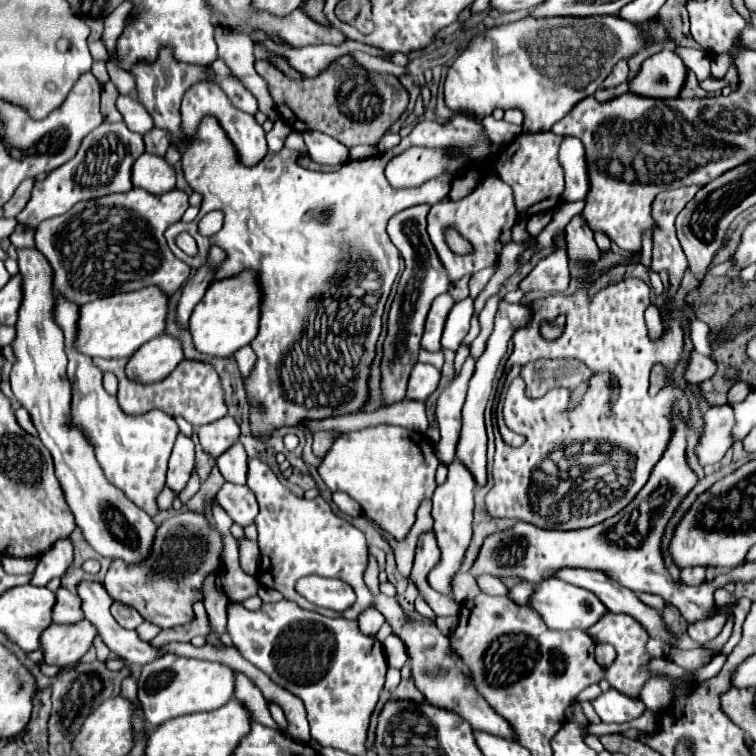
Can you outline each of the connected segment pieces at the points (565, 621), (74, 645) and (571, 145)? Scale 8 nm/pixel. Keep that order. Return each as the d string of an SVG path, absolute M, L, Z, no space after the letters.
M559 578L541 580L535 586L535 592L527 604L531 610L535 610L543 618L545 626L551 630L571 630L571 628L587 630L607 612L607 608L599 602L599 598L595 598L595 594L591 594L589 590L583 590L583 588L571 586Z
M89 620L75 624L51 624L41 638L45 664L69 666L79 662L93 646L97 634L97 628Z
M567 136L561 150L559 162L565 170L565 202L585 200L589 194L589 178L587 178L587 162L585 162L585 148L579 138Z

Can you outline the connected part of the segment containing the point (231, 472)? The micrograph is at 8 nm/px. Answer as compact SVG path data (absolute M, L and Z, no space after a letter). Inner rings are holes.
M235 442L229 450L225 450L217 458L219 472L227 482L233 484L245 484L247 480L247 452L241 442Z

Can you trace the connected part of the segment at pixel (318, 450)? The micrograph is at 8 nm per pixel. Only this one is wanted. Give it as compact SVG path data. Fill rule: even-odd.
M317 432L317 434L313 434L313 452L317 456L323 456L327 452L327 448L331 446L333 440L335 440L335 434L333 432L327 432L327 434Z

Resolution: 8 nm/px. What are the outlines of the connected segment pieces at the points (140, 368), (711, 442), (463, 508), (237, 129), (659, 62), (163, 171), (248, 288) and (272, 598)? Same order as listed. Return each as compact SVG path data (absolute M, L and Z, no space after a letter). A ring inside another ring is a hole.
M159 336L143 344L127 362L127 376L131 380L151 384L167 378L183 360L183 346L173 336Z
M729 404L715 406L705 414L705 422L707 426L697 446L701 466L717 464L725 456L725 452L733 446L733 426L735 426L733 408Z
M453 462L449 466L449 476L447 482L443 486L437 486L435 494L433 494L433 532L437 538L437 546L441 550L441 560L439 564L431 570L429 574L429 584L433 590L451 596L451 582L453 576L457 574L457 570L463 564L465 552L471 544L471 522L473 522L473 490L475 490L475 480L471 478L471 474L467 474L467 470L463 470L463 466L459 462Z
M197 82L183 96L183 104L181 104L181 120L183 120L181 132L185 132L183 136L187 136L187 142L193 138L193 134L197 130L197 122L201 118L205 118L205 116L217 118L219 126L225 130L227 138L235 146L235 152L237 152L241 164L253 166L253 164L257 164L257 162L263 160L263 156L267 154L267 142L265 142L265 132L263 132L261 124L257 124L257 120L251 114L245 114L239 108L235 108L229 102L227 94L221 90L221 86L215 84L215 82Z
M663 50L643 62L641 72L629 80L629 90L651 98L675 98L679 96L685 76L687 68L681 58L674 52Z
M141 154L133 166L133 186L151 194L165 194L175 188L175 170L157 154Z
M247 268L237 276L215 280L203 300L195 306L189 326L195 348L209 356L233 356L239 348L251 344L259 330L259 316L261 316L261 300L263 290L261 282L255 276L255 270Z
M260 586L257 592L263 603L275 603L283 599L283 595L277 590Z

